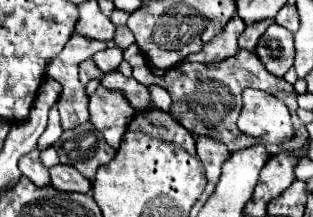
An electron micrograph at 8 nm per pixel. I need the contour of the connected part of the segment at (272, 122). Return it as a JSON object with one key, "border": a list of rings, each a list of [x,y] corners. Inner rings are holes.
{"border":[[[253,88],[243,90],[243,108],[237,128],[247,136],[271,144],[283,144],[295,134],[287,106],[273,94]]]}

